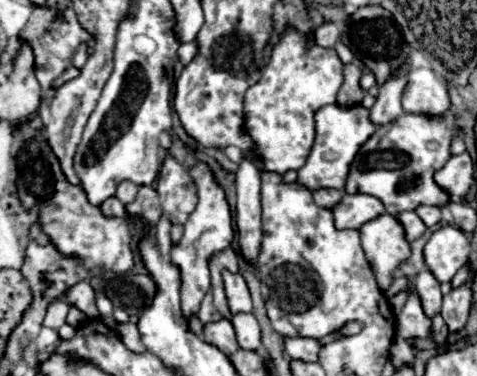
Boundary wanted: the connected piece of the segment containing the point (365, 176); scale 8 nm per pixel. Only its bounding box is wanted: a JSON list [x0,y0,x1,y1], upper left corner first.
[345,111,461,215]

